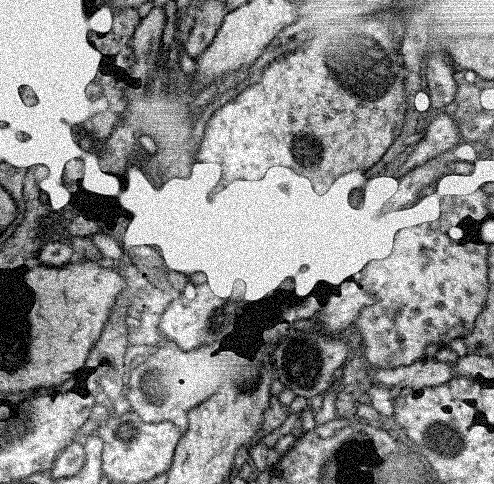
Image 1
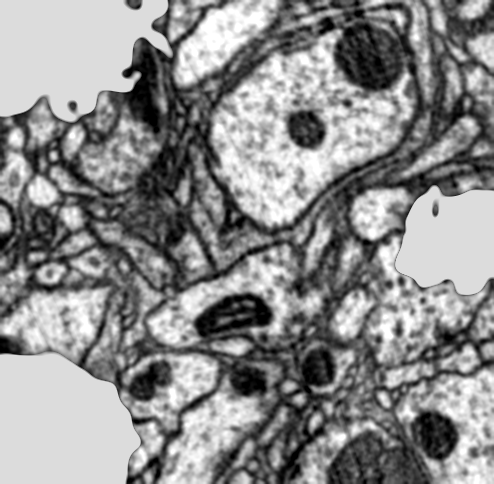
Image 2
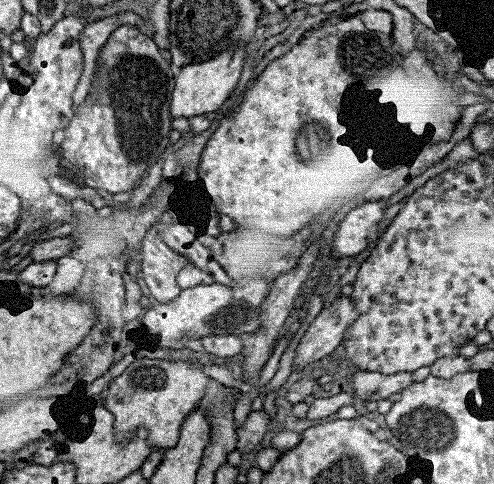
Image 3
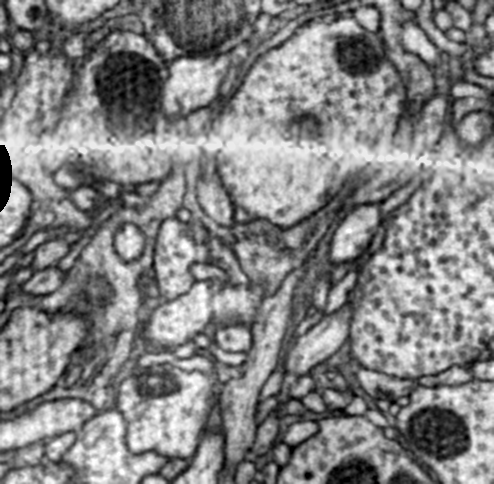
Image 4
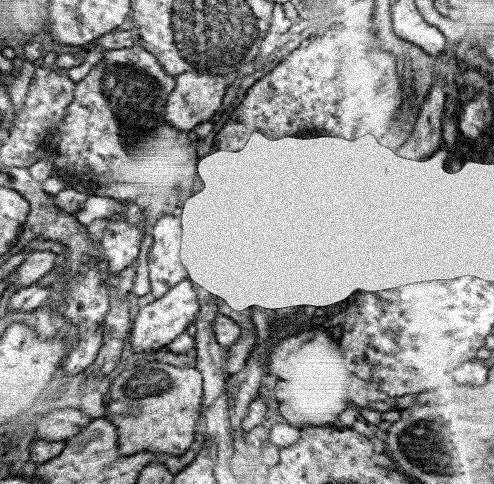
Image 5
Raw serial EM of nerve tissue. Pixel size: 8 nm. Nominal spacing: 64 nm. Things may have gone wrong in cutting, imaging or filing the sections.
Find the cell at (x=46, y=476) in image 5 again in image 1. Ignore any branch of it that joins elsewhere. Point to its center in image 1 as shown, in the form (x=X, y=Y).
(x=131, y=452)

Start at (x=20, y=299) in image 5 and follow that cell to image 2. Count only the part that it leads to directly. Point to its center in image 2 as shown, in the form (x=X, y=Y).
(x=51, y=274)

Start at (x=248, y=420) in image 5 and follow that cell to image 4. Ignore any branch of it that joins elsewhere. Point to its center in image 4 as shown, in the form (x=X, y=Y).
(x=271, y=404)

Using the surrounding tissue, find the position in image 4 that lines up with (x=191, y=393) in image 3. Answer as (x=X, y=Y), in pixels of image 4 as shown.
(x=208, y=395)

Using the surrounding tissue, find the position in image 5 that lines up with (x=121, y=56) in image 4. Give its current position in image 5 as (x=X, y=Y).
(x=129, y=67)

